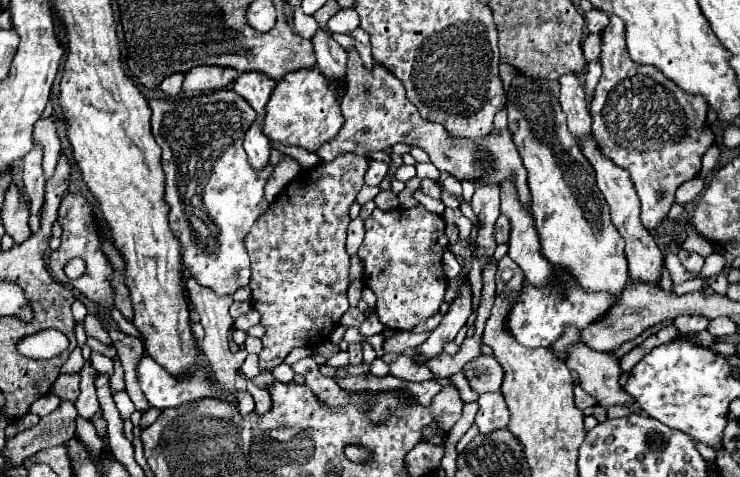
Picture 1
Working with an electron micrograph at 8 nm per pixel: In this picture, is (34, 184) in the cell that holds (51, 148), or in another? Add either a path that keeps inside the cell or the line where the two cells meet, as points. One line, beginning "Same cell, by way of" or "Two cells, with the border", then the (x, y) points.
Two cells, with the border (35, 145), (42, 147), (42, 170), (44, 178), (47, 181)

